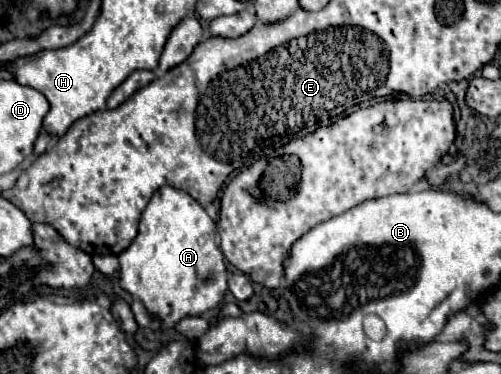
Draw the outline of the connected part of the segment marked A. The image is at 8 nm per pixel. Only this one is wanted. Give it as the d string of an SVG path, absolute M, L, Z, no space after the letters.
M169 185L155 191L149 205L145 207L139 223L139 233L135 241L119 255L121 263L121 287L131 295L139 297L143 305L161 319L163 327L173 327L179 319L187 315L203 315L217 307L227 291L227 267L221 249L215 243L217 227L215 221L205 213L205 209L191 199L189 193L173 189Z

